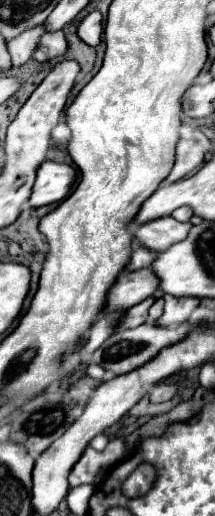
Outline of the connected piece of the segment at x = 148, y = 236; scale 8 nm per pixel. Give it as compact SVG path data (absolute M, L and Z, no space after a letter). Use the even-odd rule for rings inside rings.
M160 217L140 227L134 227L132 235L134 235L134 245L138 241L138 245L146 249L162 253L176 241L182 241L190 229L192 229L190 223L180 223L174 217Z

